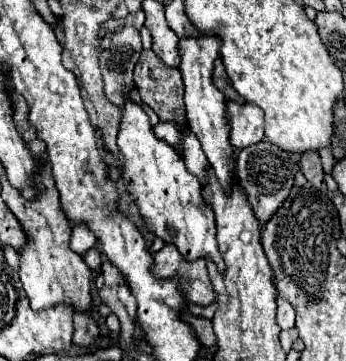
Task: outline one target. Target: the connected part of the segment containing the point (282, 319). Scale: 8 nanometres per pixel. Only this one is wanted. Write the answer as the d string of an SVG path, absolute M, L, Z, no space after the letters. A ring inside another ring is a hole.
M278 297L276 303L278 303L278 325L282 329L292 329L294 327L294 319L296 319L294 307L286 299L282 299L282 297Z

